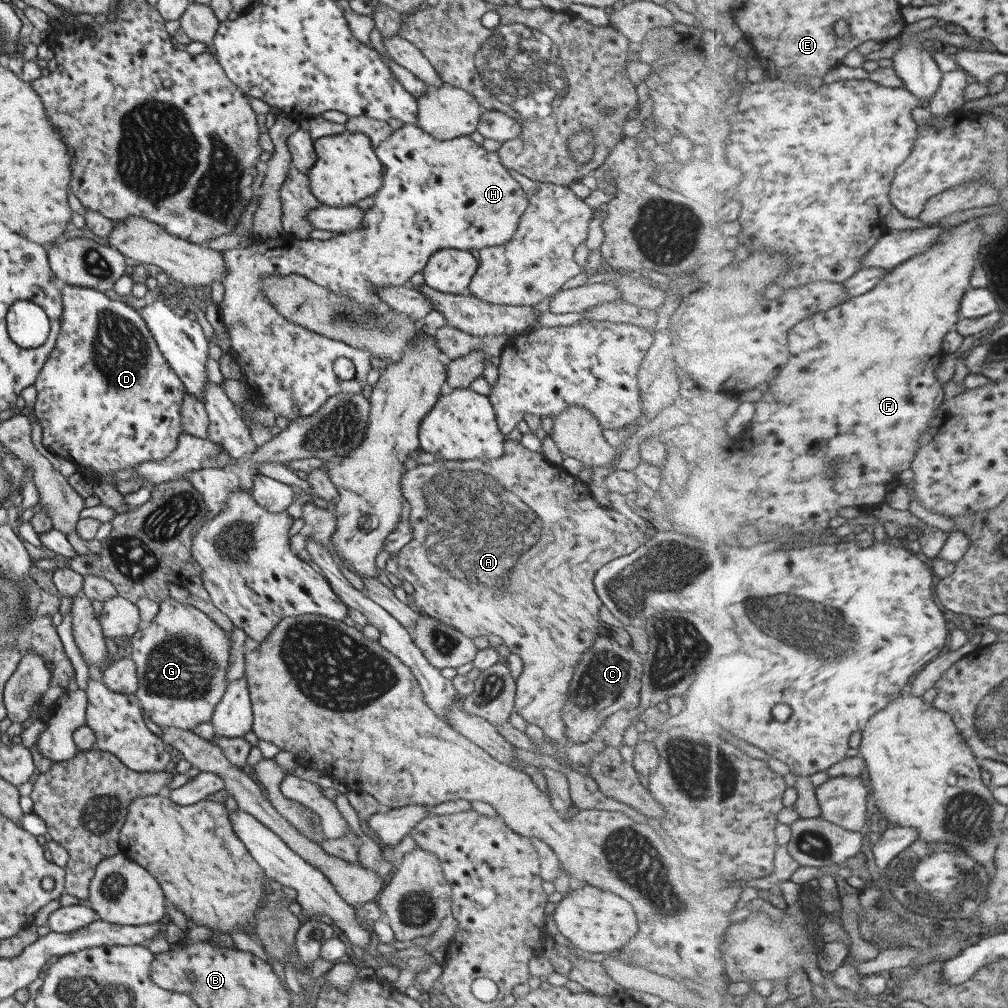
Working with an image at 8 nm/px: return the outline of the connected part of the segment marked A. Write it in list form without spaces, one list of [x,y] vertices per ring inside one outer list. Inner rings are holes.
[[[508,436],[504,439],[503,455],[499,458],[464,461],[435,460],[432,463],[411,466],[401,477],[400,489],[410,506],[408,520],[412,535],[411,540],[406,542],[398,552],[396,573],[399,573],[403,580],[413,587],[413,606],[418,612],[452,626],[471,640],[475,639],[475,636],[486,637],[488,634],[495,634],[501,638],[502,644],[509,650],[509,653],[517,655],[523,662],[521,674],[515,682],[513,712],[520,715],[526,724],[539,727],[543,731],[542,734],[549,737],[561,749],[569,746],[570,740],[564,735],[565,724],[561,723],[561,712],[567,702],[567,694],[569,694],[569,682],[581,655],[593,645],[597,636],[600,636],[599,626],[606,626],[599,619],[599,607],[602,604],[592,585],[593,575],[600,566],[607,564],[610,560],[631,554],[648,539],[649,533],[639,531],[627,517],[607,508],[606,505],[600,505],[599,501],[592,498],[589,488],[579,478],[567,473],[561,465],[554,465],[545,460],[540,453],[530,452],[527,448],[523,448],[516,436]],[[477,484],[481,484],[481,494],[479,492],[475,494]]]

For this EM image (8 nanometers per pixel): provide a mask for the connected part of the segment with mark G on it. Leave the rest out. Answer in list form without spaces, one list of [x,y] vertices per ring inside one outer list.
[[[170,597],[163,599],[158,604],[158,611],[152,621],[141,625],[133,634],[130,639],[130,646],[133,651],[131,652],[130,659],[135,664],[135,676],[137,676],[137,690],[134,695],[138,698],[140,709],[149,716],[150,720],[158,726],[159,729],[163,727],[171,727],[175,730],[191,731],[197,725],[208,723],[209,718],[212,716],[213,709],[222,698],[225,688],[227,688],[227,679],[225,679],[225,670],[229,668],[229,648],[231,648],[231,636],[226,634],[220,626],[217,626],[204,612],[190,604],[179,603]]]

